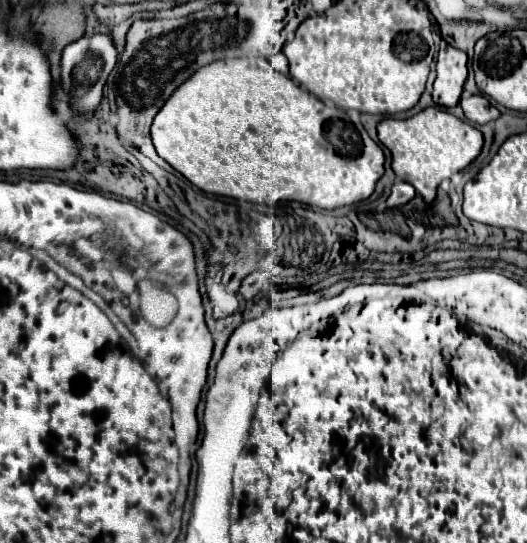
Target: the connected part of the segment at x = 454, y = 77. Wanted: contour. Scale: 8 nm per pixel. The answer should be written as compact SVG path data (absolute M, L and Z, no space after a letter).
M448 44L442 46L438 54L438 74L434 80L432 98L438 106L456 106L466 82L466 52L456 50Z

